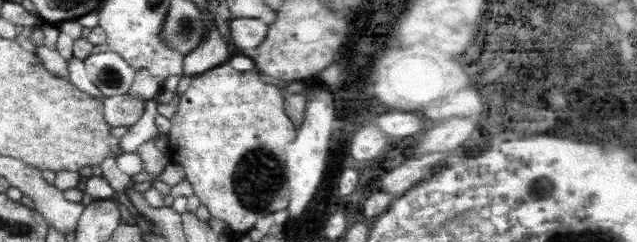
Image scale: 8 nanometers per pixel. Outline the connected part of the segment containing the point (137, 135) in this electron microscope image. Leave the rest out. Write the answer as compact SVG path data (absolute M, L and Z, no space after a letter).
M155 99L145 100L144 111L141 113L140 119L127 128L126 134L119 138L119 146L122 152L136 152L146 141L156 139L161 135L155 125L156 105Z

